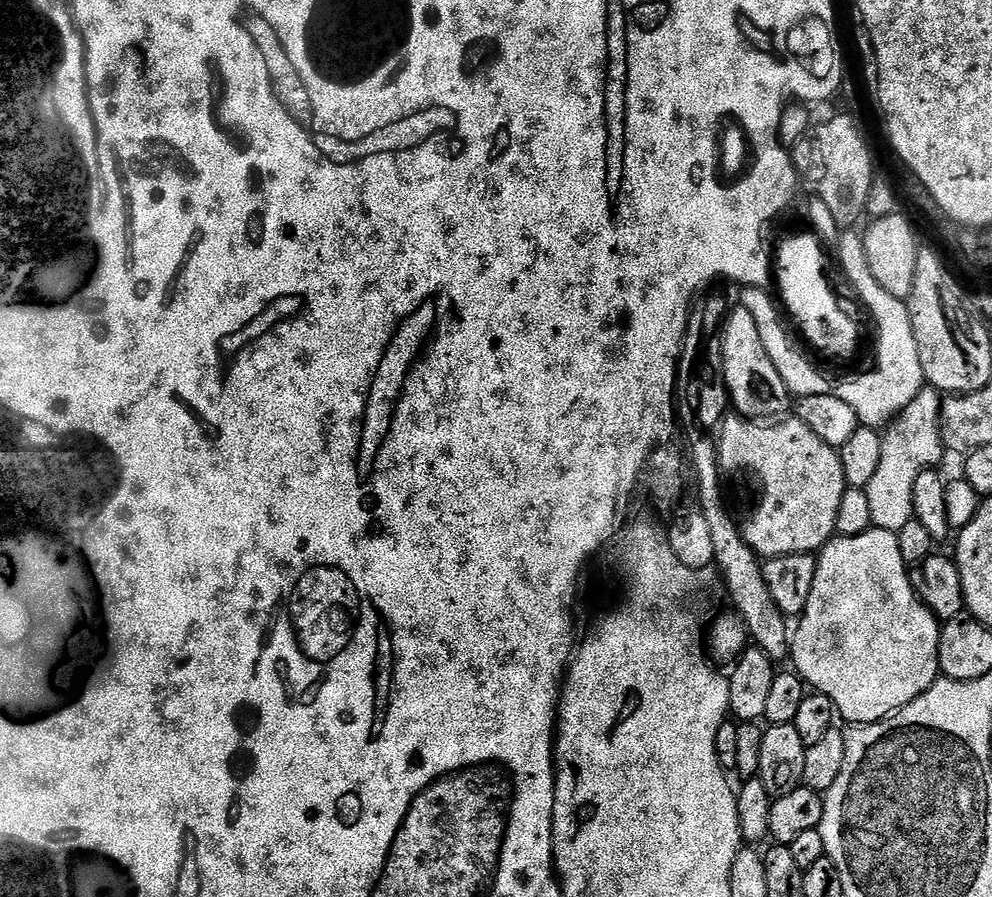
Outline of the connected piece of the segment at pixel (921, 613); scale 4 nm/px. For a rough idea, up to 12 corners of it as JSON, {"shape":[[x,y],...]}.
{"shape":[[895,532],[820,549],[790,664],[849,725],[941,675]]}

